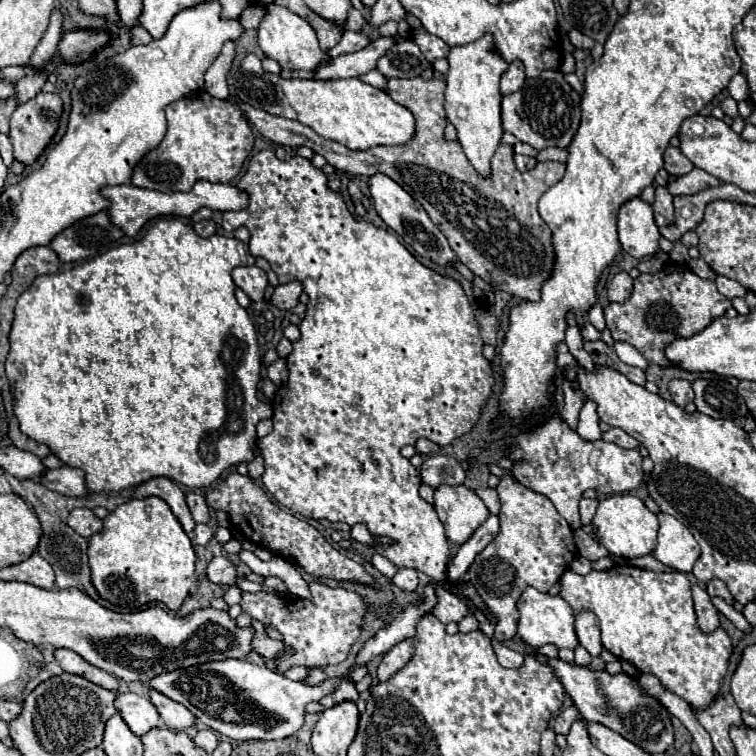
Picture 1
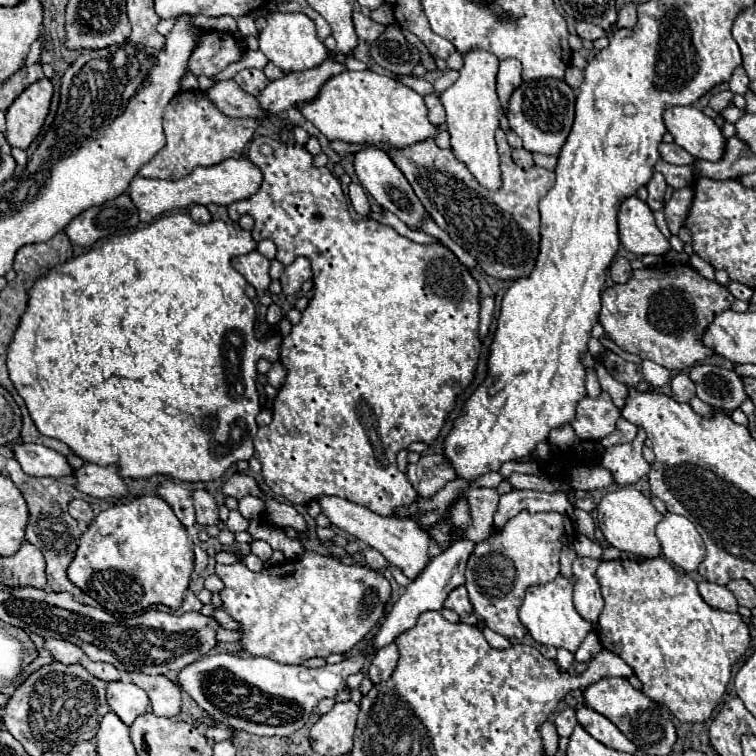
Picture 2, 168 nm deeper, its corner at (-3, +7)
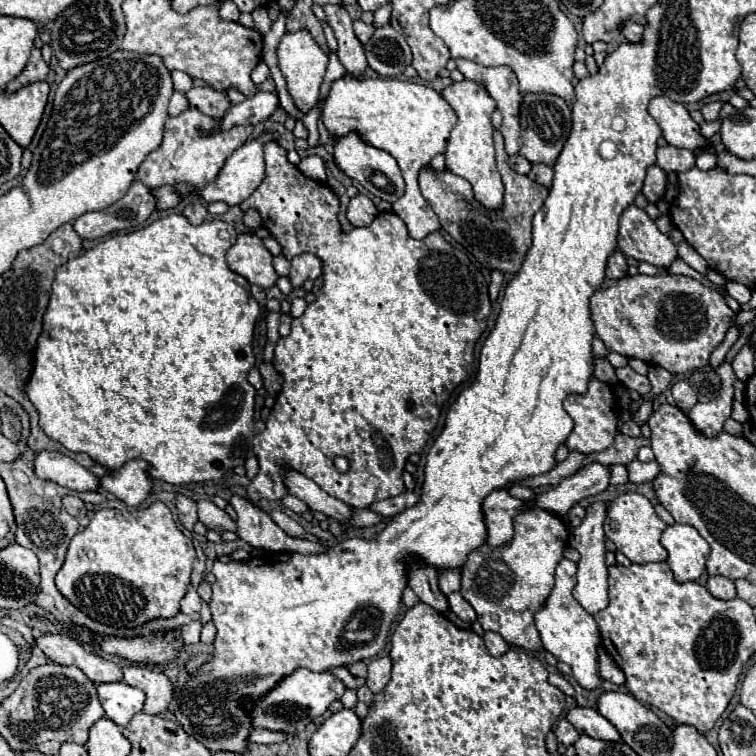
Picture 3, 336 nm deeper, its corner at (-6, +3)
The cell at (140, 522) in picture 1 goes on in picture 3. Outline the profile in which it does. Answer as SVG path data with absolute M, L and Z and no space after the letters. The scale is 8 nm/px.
M152 502L144 510L100 510L92 516L90 524L72 538L64 566L56 574L56 586L90 618L116 628L136 628L154 618L172 618L180 612L180 600L188 590L194 558L192 540L184 536L172 512L162 502Z

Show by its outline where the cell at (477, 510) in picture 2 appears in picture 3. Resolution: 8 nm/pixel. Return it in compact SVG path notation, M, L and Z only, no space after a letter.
M504 488L494 490L482 502L482 512L488 528L488 544L502 546L512 540L512 518L524 512L524 504L518 498L512 498Z

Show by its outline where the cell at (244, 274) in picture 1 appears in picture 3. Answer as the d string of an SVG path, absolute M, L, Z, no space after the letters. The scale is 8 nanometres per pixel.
M254 234L238 236L236 244L226 254L226 262L236 274L244 276L250 284L256 284L264 290L274 286L278 280L272 268L272 254Z

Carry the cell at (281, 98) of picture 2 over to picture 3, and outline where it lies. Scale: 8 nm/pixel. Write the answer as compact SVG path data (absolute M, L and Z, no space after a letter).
M258 90L254 96L246 98L244 102L230 106L228 114L224 114L224 118L220 120L220 128L226 130L226 128L238 126L238 124L256 126L258 122L268 120L278 106L280 106L280 102L278 102L276 92L260 92Z

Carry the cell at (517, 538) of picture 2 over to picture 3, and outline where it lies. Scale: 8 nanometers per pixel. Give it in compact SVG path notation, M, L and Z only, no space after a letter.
M530 508L526 512L520 512L514 518L514 538L508 544L504 544L500 548L492 548L488 544L482 544L472 554L468 554L468 560L462 566L460 594L464 594L464 598L476 610L478 622L484 630L498 632L510 646L518 646L524 650L542 648L538 630L534 626L534 612L540 610L540 606L544 606L548 594L552 592L554 570L556 570L558 562L564 558L562 550L568 542L568 536L570 536L570 528L560 516L550 514L548 510L542 510L542 508Z

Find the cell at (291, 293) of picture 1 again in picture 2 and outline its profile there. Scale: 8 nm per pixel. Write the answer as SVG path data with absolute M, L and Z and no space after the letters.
M299 256L299 258L295 258L287 268L285 268L285 272L281 274L281 286L283 286L283 294L285 296L291 296L291 294L297 294L299 290L301 290L301 284L305 282L305 280L309 280L313 276L313 272L311 272L311 262L309 262L309 258L305 258L305 256Z

